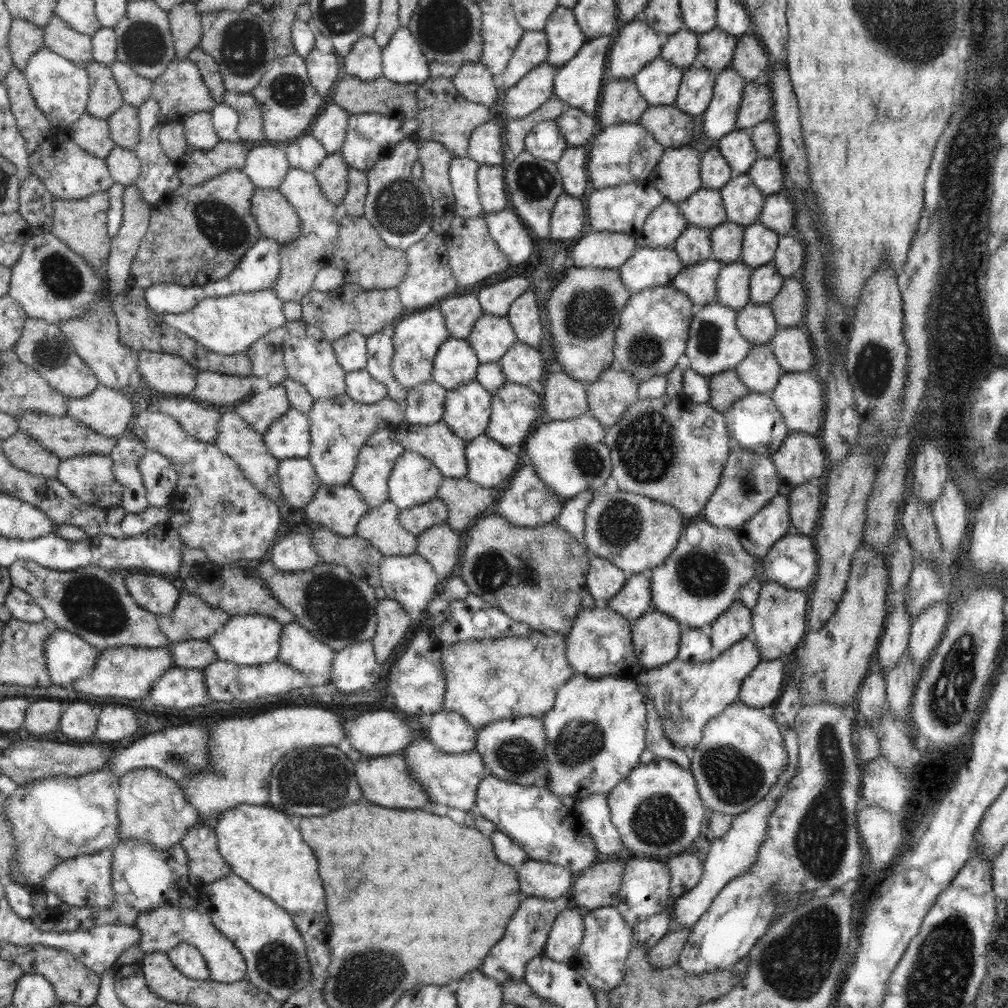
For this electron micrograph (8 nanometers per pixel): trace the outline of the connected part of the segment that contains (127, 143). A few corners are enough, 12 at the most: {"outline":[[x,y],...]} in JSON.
{"outline":[[128,103],[108,118],[115,145],[133,151],[139,110]]}

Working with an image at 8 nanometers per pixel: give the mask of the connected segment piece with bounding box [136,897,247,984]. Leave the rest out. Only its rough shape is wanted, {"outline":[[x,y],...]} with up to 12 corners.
{"outline":[[197,898],[136,918],[144,954],[184,941],[210,979],[247,978],[244,956]]}

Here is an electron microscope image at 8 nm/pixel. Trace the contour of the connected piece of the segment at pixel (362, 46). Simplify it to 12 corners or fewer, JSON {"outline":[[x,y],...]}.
{"outline":[[361,36],[344,70],[364,82],[383,74],[382,49]]}

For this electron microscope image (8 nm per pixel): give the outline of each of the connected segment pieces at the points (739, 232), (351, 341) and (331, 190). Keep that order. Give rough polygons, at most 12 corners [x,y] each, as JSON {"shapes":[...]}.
{"shapes":[[[726,220],[710,230],[713,258],[741,258],[743,227]],[[350,332],[331,346],[346,372],[367,366],[367,336]],[[341,151],[313,170],[324,196],[341,209],[348,169]]]}

